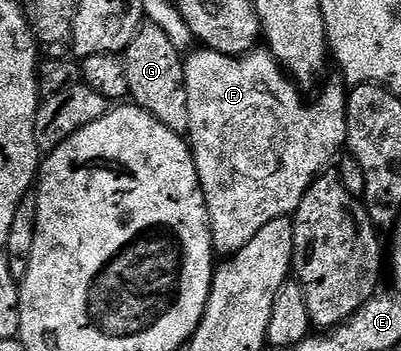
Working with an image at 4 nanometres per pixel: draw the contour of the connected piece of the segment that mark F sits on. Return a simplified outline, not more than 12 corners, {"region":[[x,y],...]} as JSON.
{"region":[[268,49],[185,58],[213,248],[292,216],[347,136]]}

